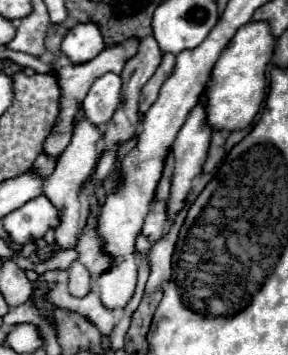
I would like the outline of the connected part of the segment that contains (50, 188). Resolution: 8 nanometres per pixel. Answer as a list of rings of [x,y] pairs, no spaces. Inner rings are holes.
[[[82,119],[74,129],[70,145],[60,155],[54,173],[46,179],[44,195],[50,197],[50,201],[54,201],[54,205],[58,205],[58,211],[62,217],[62,225],[56,229],[56,245],[60,245],[62,249],[70,249],[78,243],[78,233],[80,233],[80,225],[82,225],[80,191],[82,191],[84,183],[88,181],[88,177],[92,175],[94,165],[98,161],[98,141],[100,139],[102,139],[102,133],[98,131],[98,127],[94,123],[90,123],[88,119]]]

